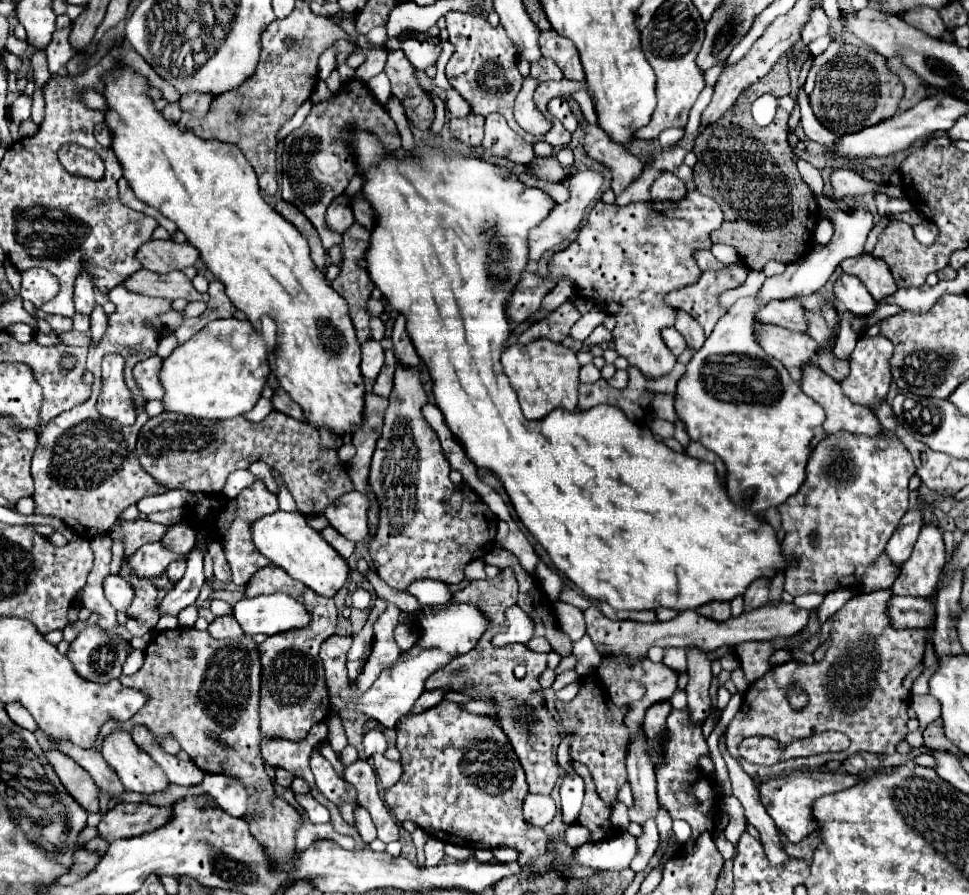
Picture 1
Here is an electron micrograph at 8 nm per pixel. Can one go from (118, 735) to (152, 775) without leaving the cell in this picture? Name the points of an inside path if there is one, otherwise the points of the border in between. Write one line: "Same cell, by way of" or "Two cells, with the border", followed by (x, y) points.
Same cell, by way of (139, 768)

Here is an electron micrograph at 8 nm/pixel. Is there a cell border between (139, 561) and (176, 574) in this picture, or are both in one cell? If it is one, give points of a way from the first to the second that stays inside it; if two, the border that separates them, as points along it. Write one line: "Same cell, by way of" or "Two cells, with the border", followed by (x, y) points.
Two cells, with the border (165, 574), (166, 570), (168, 569), (168, 566), (174, 560), (187, 559)

